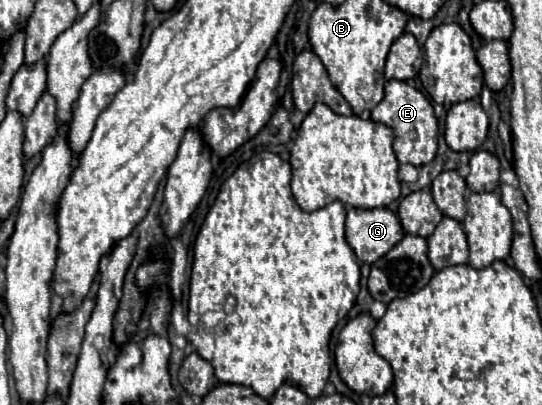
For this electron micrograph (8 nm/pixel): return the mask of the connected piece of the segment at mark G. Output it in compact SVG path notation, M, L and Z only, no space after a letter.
M347 208L345 238L363 264L373 264L405 236L397 216L389 208Z

